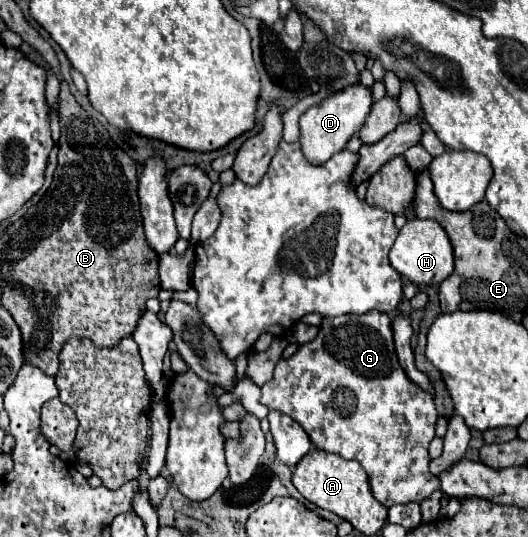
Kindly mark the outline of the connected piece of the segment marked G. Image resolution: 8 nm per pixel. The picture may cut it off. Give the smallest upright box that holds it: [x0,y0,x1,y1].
[262,313,440,507]

